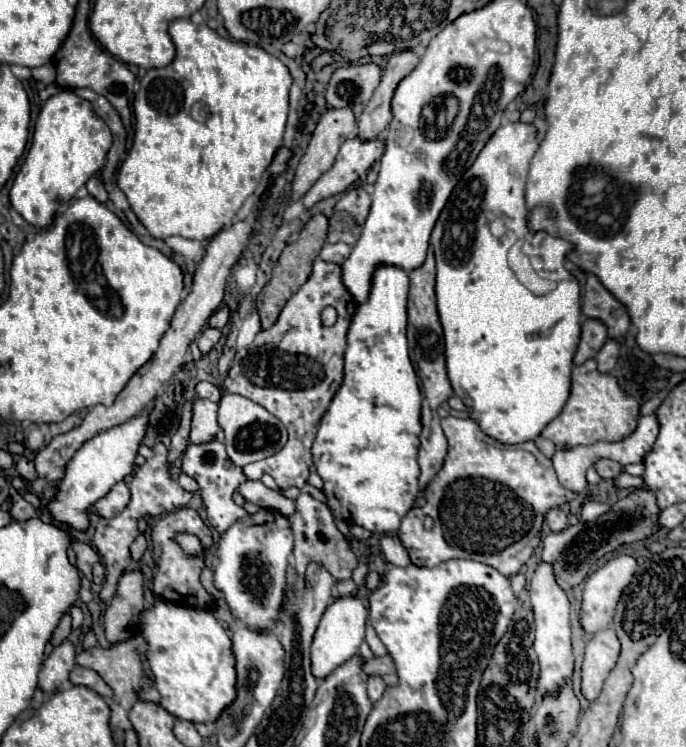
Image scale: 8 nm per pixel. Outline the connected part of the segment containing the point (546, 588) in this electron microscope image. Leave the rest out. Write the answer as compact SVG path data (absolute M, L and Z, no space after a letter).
M541 562L529 582L529 596L535 612L535 642L533 650L539 656L541 674L539 688L541 694L553 692L557 694L559 686L571 678L573 674L573 652L571 652L571 626L569 626L569 600L561 586L555 582L553 566L549 562Z

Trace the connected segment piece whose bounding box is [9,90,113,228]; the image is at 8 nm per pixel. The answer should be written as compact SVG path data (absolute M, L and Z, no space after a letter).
M61 90L51 96L35 122L33 144L25 158L25 164L17 172L9 198L11 206L37 228L51 226L59 206L69 204L75 192L97 174L113 144L109 126L93 112L91 104L69 90Z

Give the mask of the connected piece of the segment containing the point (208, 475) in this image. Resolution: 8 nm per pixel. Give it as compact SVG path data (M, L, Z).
M213 440L207 444L189 444L183 454L183 472L199 482L201 492L203 492L203 502L207 504L207 522L217 532L229 530L237 520L247 516L247 510L233 502L233 492L237 490L237 484L245 482L247 476L243 474L241 466L229 460L225 446L219 440Z

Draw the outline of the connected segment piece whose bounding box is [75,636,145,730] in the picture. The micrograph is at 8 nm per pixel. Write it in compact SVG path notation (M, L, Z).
M135 636L131 640L125 640L125 642L119 642L119 644L111 644L109 648L101 648L101 646L95 646L95 648L87 648L87 650L81 650L77 654L77 664L79 666L85 666L85 668L93 668L97 670L105 682L109 682L109 686L113 688L115 692L115 706L117 710L113 710L111 714L111 726L113 728L121 728L121 730L131 730L131 722L129 722L129 710L133 708L133 704L139 700L139 690L141 690L141 678L143 678L143 664L141 664L141 656L139 656L139 650L137 646L143 644L143 636Z

